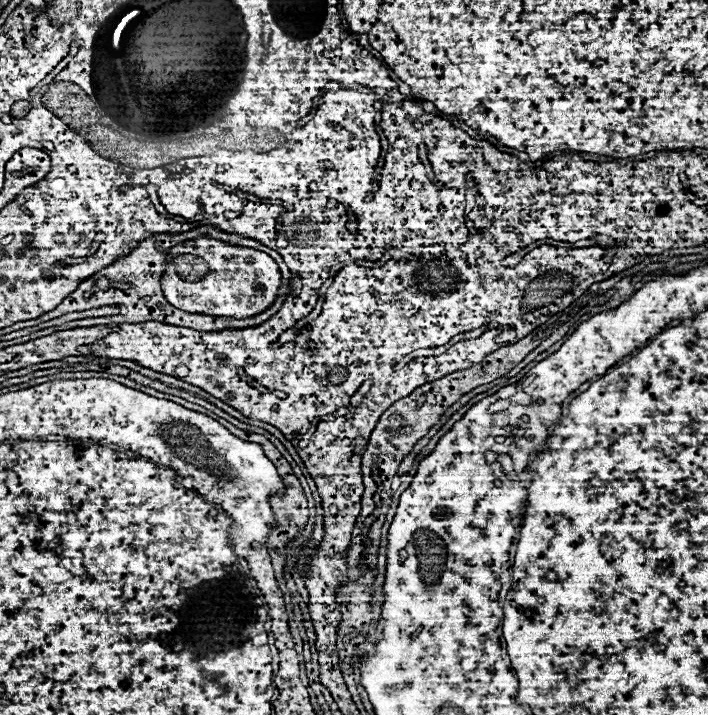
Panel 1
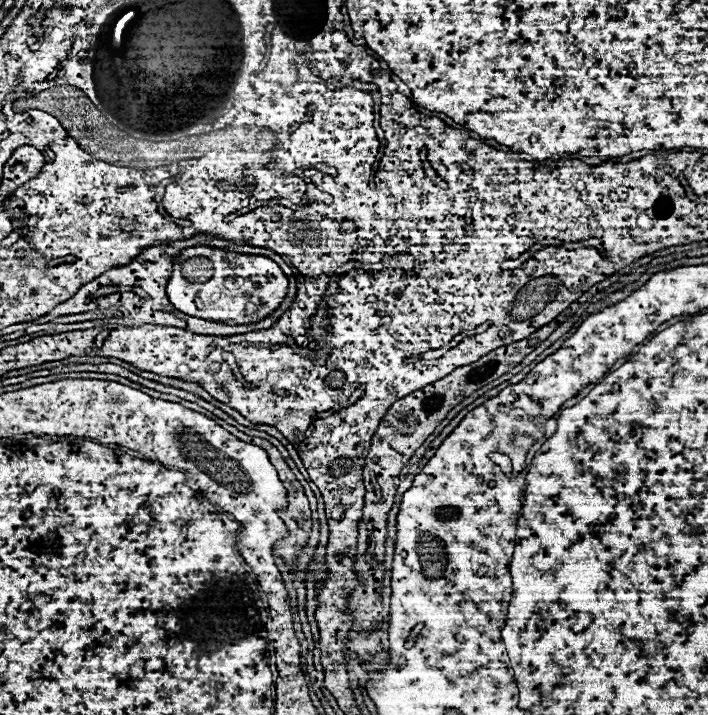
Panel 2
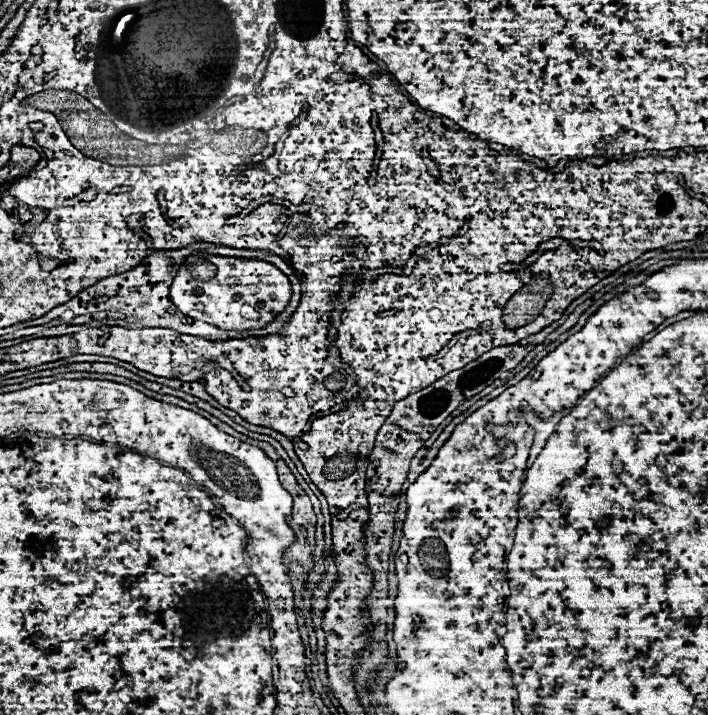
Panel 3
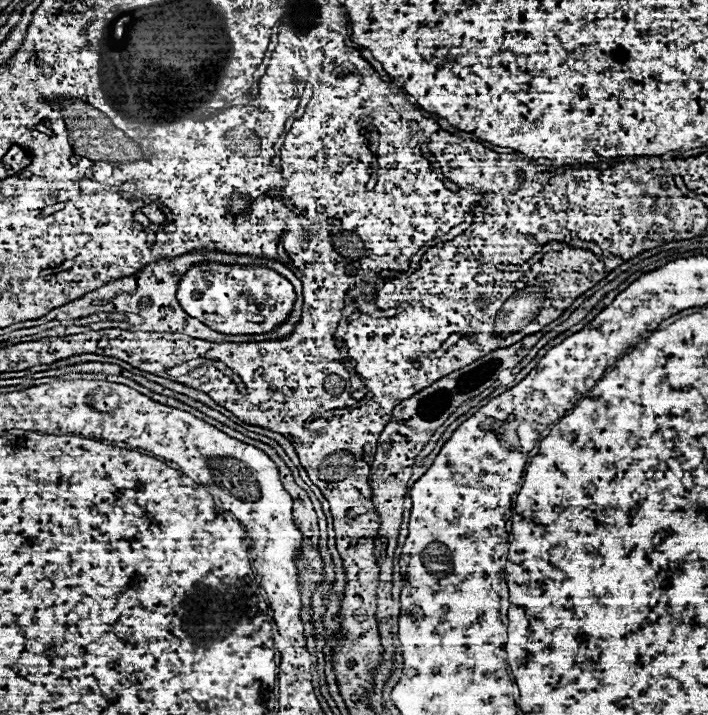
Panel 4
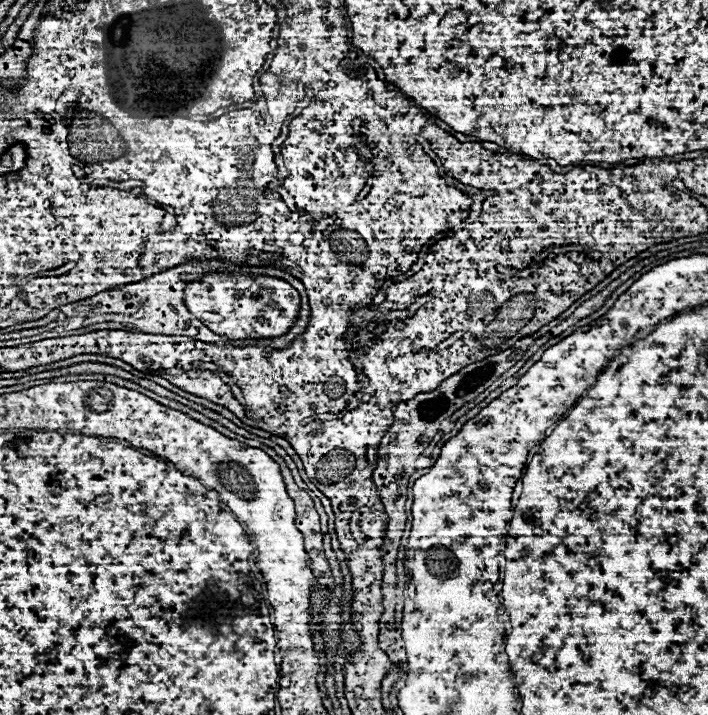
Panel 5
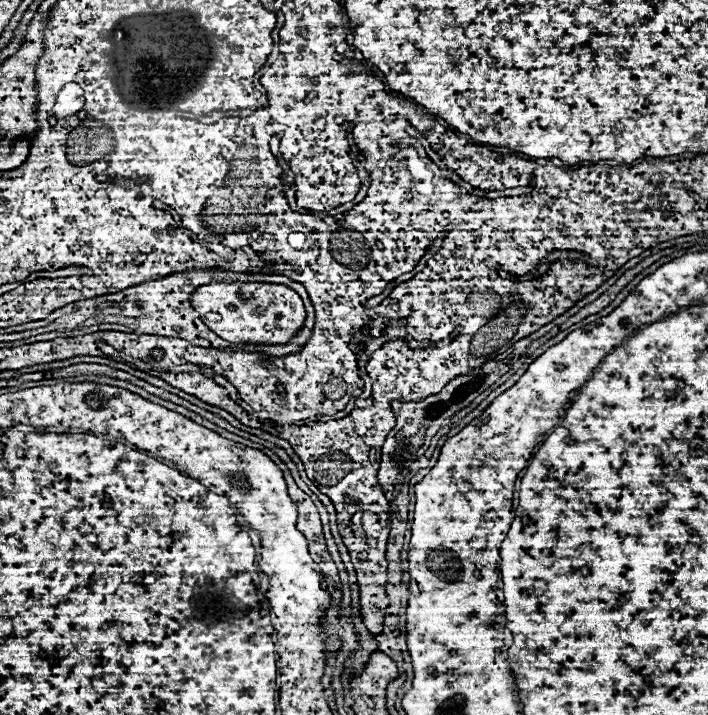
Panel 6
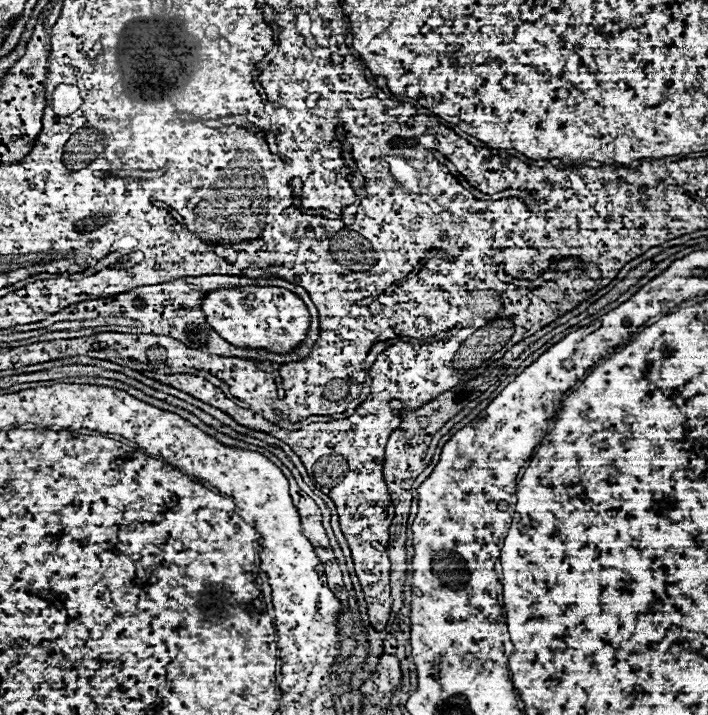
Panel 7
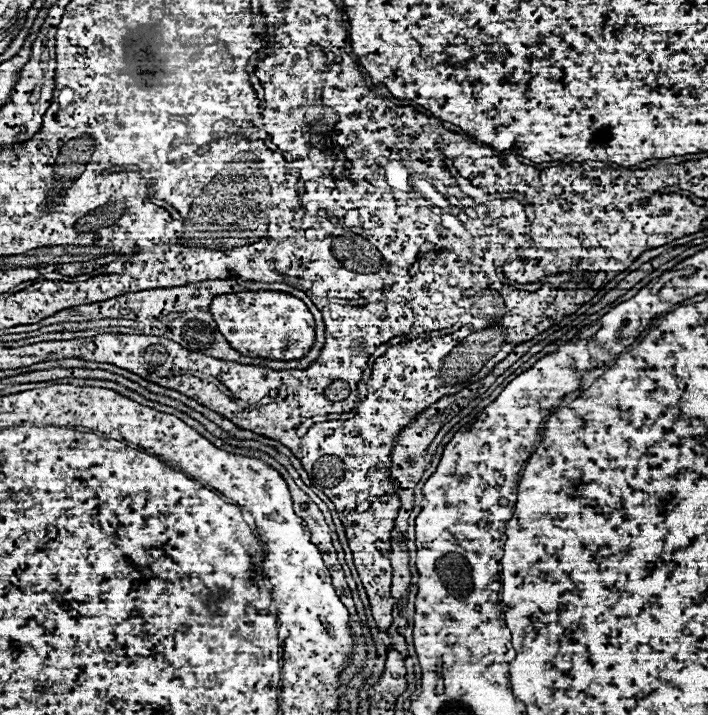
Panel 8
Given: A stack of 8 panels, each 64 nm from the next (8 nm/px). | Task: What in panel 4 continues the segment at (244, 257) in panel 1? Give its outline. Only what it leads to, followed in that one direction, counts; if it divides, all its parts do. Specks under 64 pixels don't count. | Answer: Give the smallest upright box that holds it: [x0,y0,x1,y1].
[178,264,296,334]

